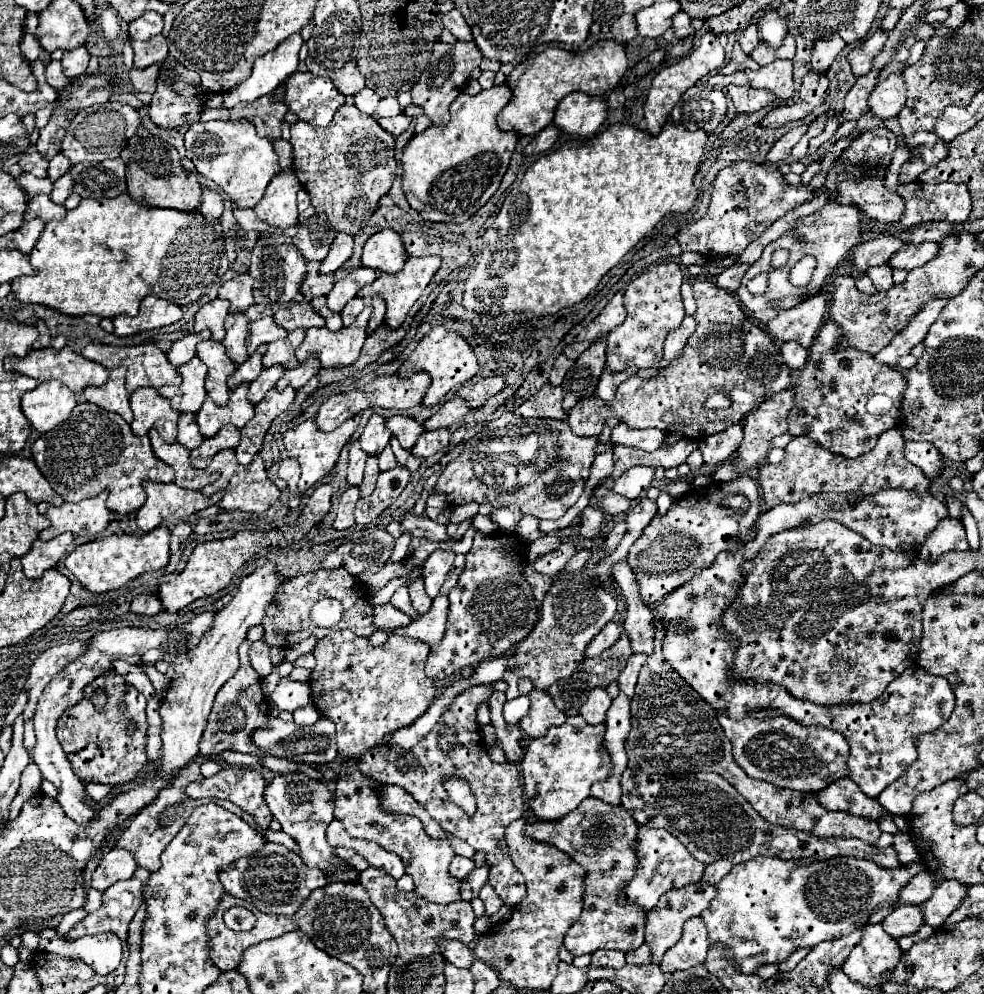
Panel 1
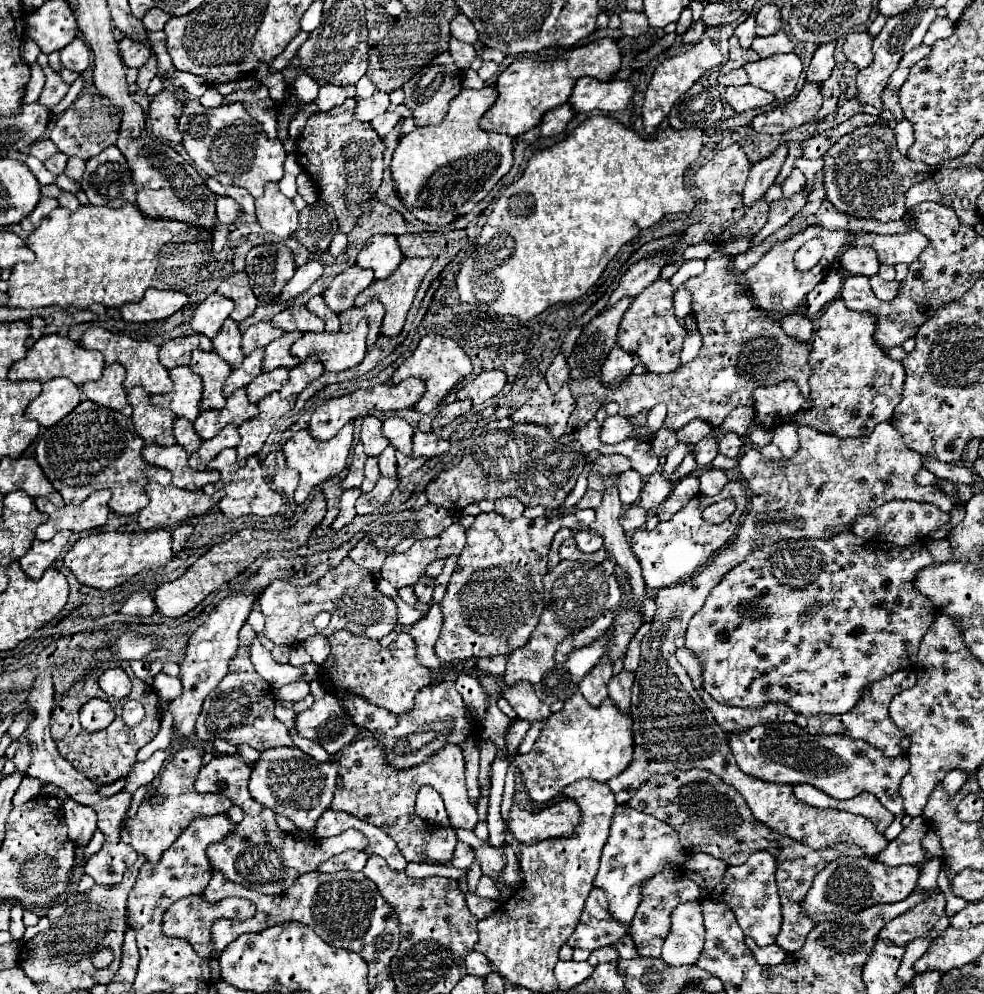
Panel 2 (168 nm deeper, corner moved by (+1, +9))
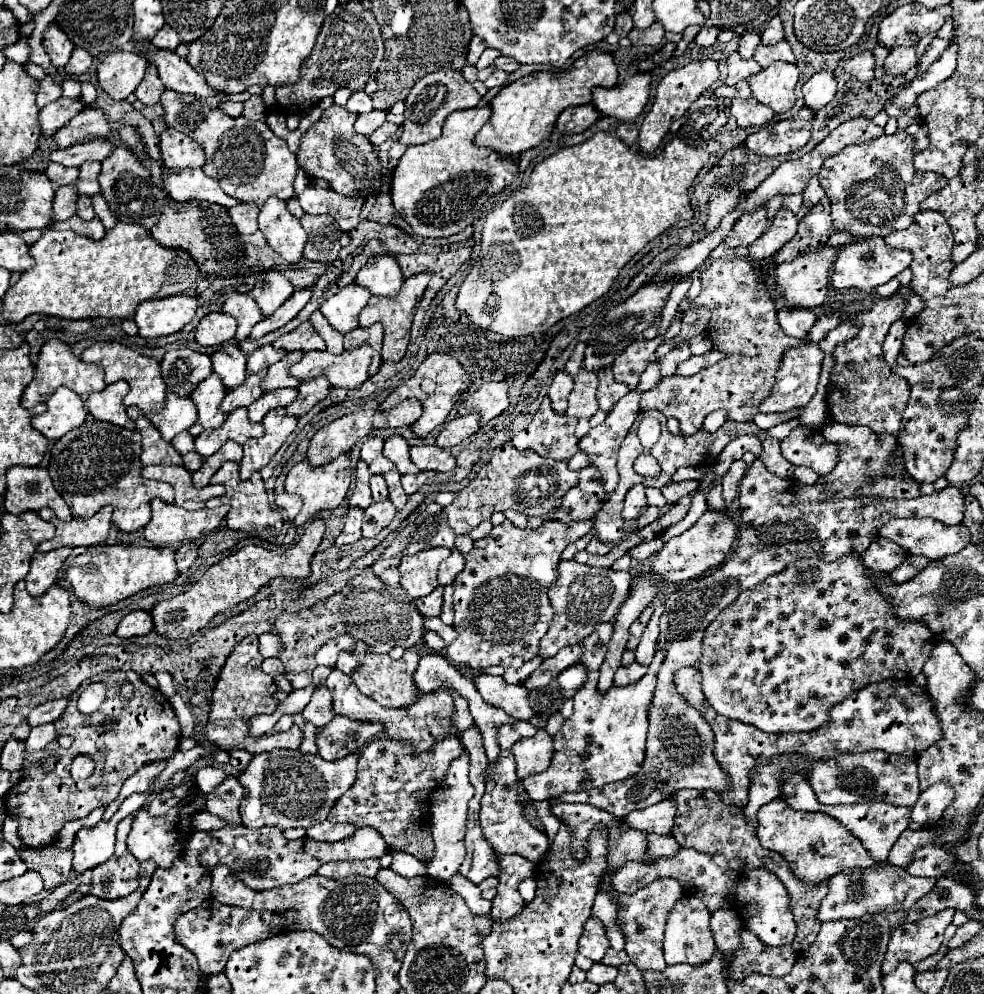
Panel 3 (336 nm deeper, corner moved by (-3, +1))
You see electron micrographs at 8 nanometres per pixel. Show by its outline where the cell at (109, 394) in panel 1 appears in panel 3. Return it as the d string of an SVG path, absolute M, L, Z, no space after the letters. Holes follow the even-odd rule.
M118 380L114 384L108 384L102 392L90 394L86 400L86 408L96 420L110 422L116 426L126 426L130 420L122 404L126 394L128 394L128 382Z

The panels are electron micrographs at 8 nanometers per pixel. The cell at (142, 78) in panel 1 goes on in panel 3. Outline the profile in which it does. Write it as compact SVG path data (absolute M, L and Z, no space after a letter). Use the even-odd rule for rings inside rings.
M150 64L146 68L146 74L144 74L144 80L140 82L140 86L134 90L136 98L146 104L146 106L156 106L160 102L160 96L164 92L164 84L160 82L158 78L158 72L156 72L156 66Z

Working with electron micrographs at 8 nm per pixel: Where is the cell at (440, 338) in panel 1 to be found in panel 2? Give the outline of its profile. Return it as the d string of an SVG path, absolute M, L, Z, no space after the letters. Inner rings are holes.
M426 334L420 340L418 348L412 352L412 356L396 368L396 372L392 376L392 382L398 384L398 382L402 382L410 376L416 376L416 378L424 380L426 382L426 394L416 404L416 408L426 414L426 412L432 412L438 406L438 402L458 384L458 380L464 380L470 372L472 372L472 364L468 360L468 354L464 354L464 350L458 344L454 344L454 340L450 340L442 334Z

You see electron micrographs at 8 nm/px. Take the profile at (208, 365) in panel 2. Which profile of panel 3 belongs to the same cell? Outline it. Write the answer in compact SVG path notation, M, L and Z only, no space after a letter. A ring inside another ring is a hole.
M210 374L206 380L202 380L196 390L192 392L192 402L198 410L196 424L188 430L194 438L208 428L220 428L226 420L226 416L220 412L220 402L224 400L226 390L222 380L216 374Z

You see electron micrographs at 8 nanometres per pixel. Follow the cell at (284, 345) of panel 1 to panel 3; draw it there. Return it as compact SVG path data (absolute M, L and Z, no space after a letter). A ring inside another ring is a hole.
M288 352L280 362L272 364L268 368L268 374L262 380L262 390L264 392L272 392L272 390L278 390L278 388L298 388L300 380L294 380L288 374L288 370L290 370L292 364L300 362L302 356L304 356L302 352Z

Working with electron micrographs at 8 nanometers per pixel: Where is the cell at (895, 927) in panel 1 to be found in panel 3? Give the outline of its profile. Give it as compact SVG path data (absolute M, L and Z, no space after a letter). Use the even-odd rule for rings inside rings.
M946 908L944 912L938 912L930 918L896 928L882 964L882 976L892 972L900 962L916 964L938 952L944 940L944 930L948 924L952 924L952 918L954 910Z

